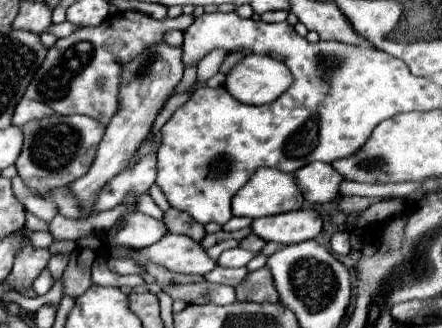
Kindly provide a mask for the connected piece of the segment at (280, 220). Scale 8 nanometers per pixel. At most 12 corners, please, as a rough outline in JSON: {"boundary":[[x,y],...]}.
{"boundary":[[309,210],[257,218],[251,230],[265,242],[313,240],[323,226]]}

